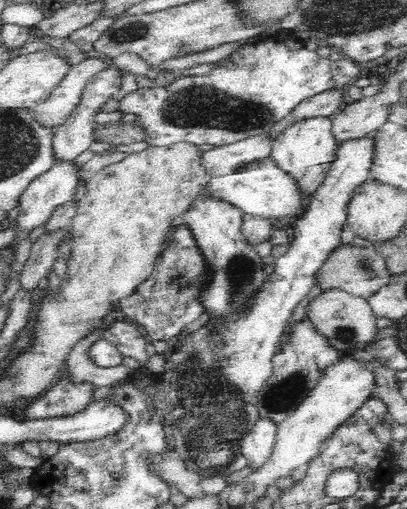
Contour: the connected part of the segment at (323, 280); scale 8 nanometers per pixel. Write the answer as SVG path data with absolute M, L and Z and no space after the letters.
M342 243L331 252L327 262L319 268L317 284L322 290L337 287L367 301L371 296L375 296L381 287L390 282L391 276L385 259L373 247L351 246Z

